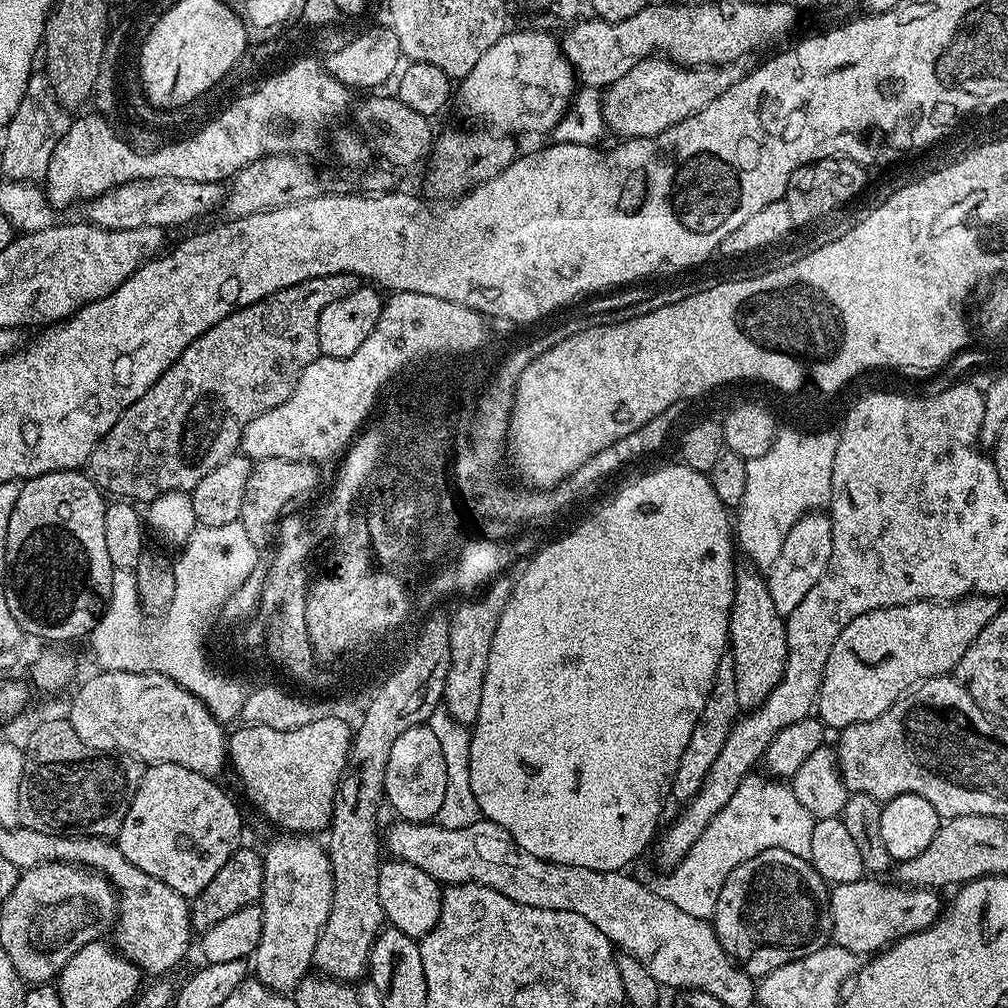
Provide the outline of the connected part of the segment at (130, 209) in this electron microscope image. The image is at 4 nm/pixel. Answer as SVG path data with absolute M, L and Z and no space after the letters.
M150 178L149 180L131 180L111 188L101 196L96 196L83 205L83 219L99 228L110 230L136 230L146 226L154 226L171 230L179 224L188 224L195 216L206 216L215 208L219 209L226 199L226 188L220 182L194 182L186 178Z

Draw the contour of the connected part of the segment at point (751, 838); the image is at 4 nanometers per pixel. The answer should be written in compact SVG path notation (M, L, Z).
M750 774L740 781L738 790L734 790L730 802L726 802L726 806L722 806L722 810L714 814L710 826L706 826L706 830L698 838L698 842L694 842L688 855L677 862L669 871L672 872L669 876L662 877L654 884L654 891L662 898L666 898L666 902L674 902L678 910L686 910L686 914L699 920L711 921L716 915L718 894L722 894L722 886L726 878L730 878L730 870L734 870L734 866L754 858L754 854L762 854L762 850L790 850L790 854L805 858L810 854L810 838L814 835L816 817L810 814L810 810L806 810L806 806L802 806L802 802L798 802L798 798L794 798L787 783L764 774L756 775Z

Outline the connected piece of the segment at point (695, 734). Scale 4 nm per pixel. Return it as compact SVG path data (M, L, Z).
M725 654L722 662L718 662L718 670L714 678L714 686L706 698L706 706L698 718L698 726L691 728L690 742L686 742L686 750L682 750L682 758L674 774L671 799L687 802L698 794L702 782L706 782L706 774L710 774L710 766L714 766L714 758L722 754L722 746L726 746L726 738L730 738L730 730L741 715L738 706L738 690L734 678L734 658Z

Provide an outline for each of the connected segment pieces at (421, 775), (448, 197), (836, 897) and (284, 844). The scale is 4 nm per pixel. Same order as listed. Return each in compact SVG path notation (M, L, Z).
M427 724L410 726L410 730L398 734L394 738L394 746L390 746L390 759L386 761L386 782L384 783L384 799L387 807L397 812L399 819L404 822L422 824L435 821L439 808L446 795L446 758L442 758L442 746Z
M476 126L468 127L472 128L452 128L435 137L426 164L428 173L424 176L424 188L433 201L455 202L466 193L473 192L479 184L490 182L490 178L498 178L506 166L516 161L518 149L511 135L481 130Z
M861 878L854 882L835 885L828 893L828 909L832 919L831 943L857 954L875 954L895 944L904 936L921 932L930 927L942 914L941 893L930 888L909 888L895 882L883 884L880 878Z
M284 834L269 846L264 858L264 889L258 901L262 918L262 934L254 953L255 979L260 980L268 988L285 994L291 993L296 985L309 975L313 967L314 946L318 946L318 938L322 934L322 926L326 926L326 918L330 918L330 906L334 898L334 882L332 881L332 863L328 860L325 845L319 839L308 834Z

